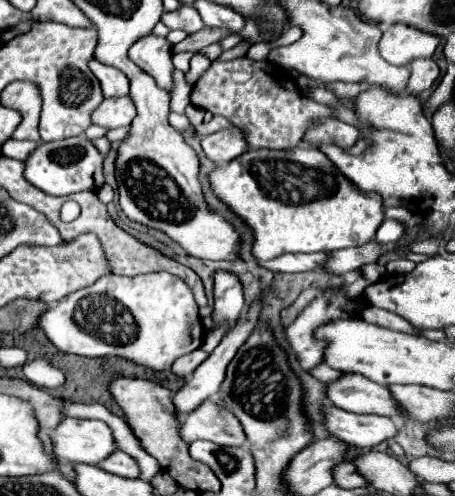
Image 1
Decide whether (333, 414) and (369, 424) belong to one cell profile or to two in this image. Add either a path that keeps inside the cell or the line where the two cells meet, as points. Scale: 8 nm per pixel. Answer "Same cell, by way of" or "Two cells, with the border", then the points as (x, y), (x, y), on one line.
Same cell, by way of (360, 431)

